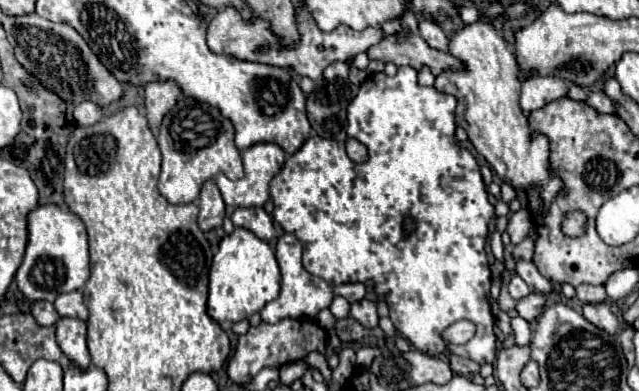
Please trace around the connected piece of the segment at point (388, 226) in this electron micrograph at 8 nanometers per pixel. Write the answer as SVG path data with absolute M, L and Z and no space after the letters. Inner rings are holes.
M399 66L397 74L393 78L389 78L387 74L371 74L367 76L367 80L361 84L357 96L353 98L353 102L347 108L347 118L349 118L349 126L347 126L347 136L355 138L359 142L363 142L369 150L369 160L363 164L355 164L347 152L345 152L345 142L329 142L323 140L319 136L309 138L299 152L295 152L293 156L287 158L285 166L281 168L281 172L271 180L271 198L275 202L275 210L273 210L273 218L283 226L285 232L293 232L303 248L305 248L305 270L313 272L313 276L321 276L325 282L329 284L349 284L349 282L365 282L365 280L373 280L375 282L375 290L379 300L387 302L389 312L391 312L391 320L397 328L399 334L403 334L417 350L427 352L427 354L443 354L443 350L451 350L457 356L465 356L471 358L479 364L493 364L495 362L495 352L497 352L497 338L493 334L493 314L487 302L487 294L491 288L491 272L489 272L489 262L487 262L487 252L485 252L485 244L487 244L487 236L489 236L489 220L495 216L493 206L487 200L487 192L485 192L485 184L481 180L481 172L479 172L479 164L475 162L473 154L465 148L459 146L459 140L455 138L455 96L451 94L443 94L439 90L435 90L433 86L419 86L417 84L417 70L411 66ZM411 214L417 228L415 234L411 234L409 238L405 238L403 234L403 220L405 216ZM457 320L471 320L477 326L477 334L475 338L471 338L467 344L455 346L455 344L447 344L443 342L441 334L445 328L449 328L453 322Z

